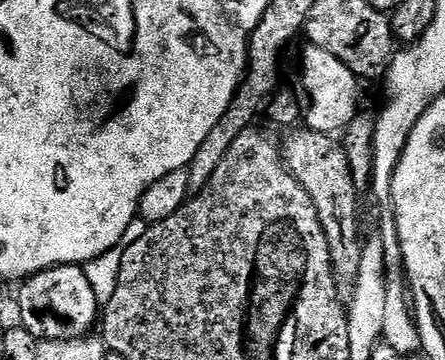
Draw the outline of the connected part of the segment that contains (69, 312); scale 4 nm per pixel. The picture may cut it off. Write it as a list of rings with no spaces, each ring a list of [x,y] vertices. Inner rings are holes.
[[[84,266],[52,267],[29,276],[20,287],[21,292],[17,295],[17,311],[21,314],[19,323],[37,340],[79,339],[98,326],[99,304],[87,282]]]

